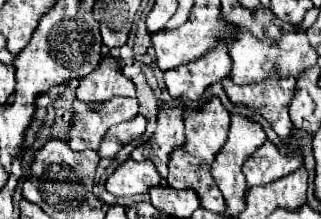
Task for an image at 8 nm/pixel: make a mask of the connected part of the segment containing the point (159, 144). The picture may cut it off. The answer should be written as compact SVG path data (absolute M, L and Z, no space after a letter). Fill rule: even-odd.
M181 106L163 108L159 112L157 130L153 138L141 146L137 146L131 156L133 160L151 160L161 178L167 178L167 164L171 152L183 148L185 144L185 128L183 128L183 110Z

